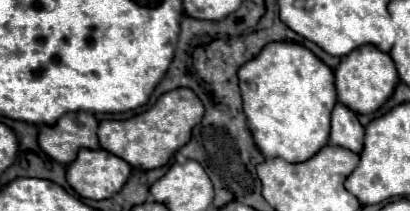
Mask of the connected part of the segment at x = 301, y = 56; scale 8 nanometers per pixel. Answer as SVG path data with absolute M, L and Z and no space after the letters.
M270 43L260 55L248 61L240 71L240 91L244 99L244 113L248 119L248 127L256 141L260 153L270 157L280 157L288 163L302 163L314 157L330 137L330 113L336 105L336 89L334 89L334 73L328 65L324 65L312 51L298 43Z

